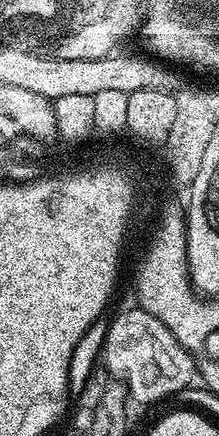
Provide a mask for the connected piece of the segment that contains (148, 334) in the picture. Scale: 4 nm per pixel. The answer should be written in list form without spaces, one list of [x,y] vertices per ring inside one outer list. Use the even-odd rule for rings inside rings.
[[[132,307],[124,313],[119,313],[115,318],[110,318],[107,337],[104,340],[101,352],[101,365],[111,377],[122,379],[127,384],[128,391],[140,403],[146,401],[159,401],[162,397],[171,397],[182,394],[183,390],[192,384],[191,381],[197,377],[197,363],[193,353],[181,345],[173,335],[173,331],[169,331],[169,327],[165,327],[165,323],[158,321],[153,315],[149,315],[144,309]]]

